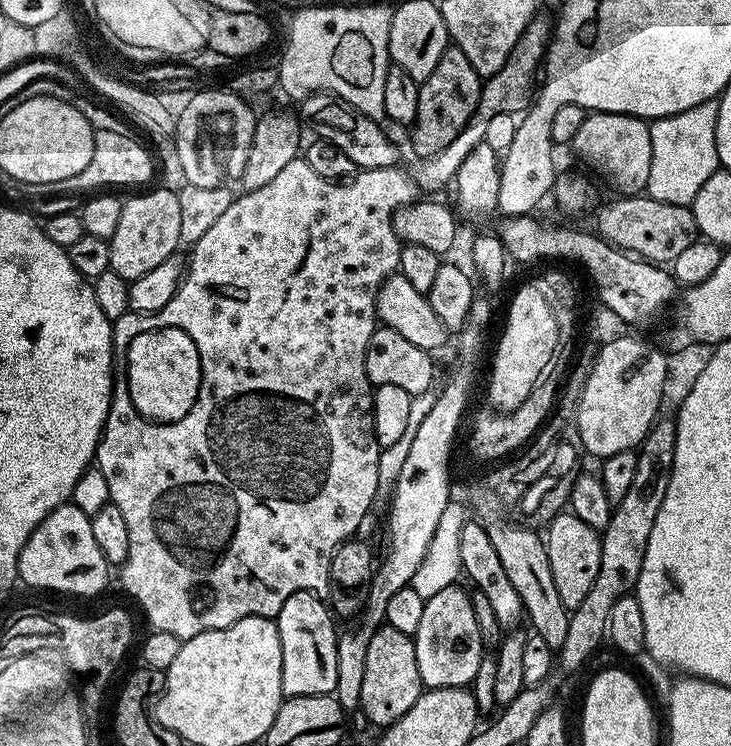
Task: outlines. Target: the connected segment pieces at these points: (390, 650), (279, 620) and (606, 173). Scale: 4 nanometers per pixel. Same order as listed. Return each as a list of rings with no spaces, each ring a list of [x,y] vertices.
[[[381,626],[367,637],[367,642],[366,674],[362,674],[359,708],[366,712],[369,725],[387,726],[402,718],[402,714],[406,714],[406,710],[410,710],[420,697],[422,685],[418,674],[416,641],[402,634],[402,630]]]
[[[295,592],[286,598],[282,610],[274,619],[282,646],[282,690],[285,697],[335,693],[338,682],[338,631],[329,605],[315,592]]]
[[[588,112],[582,126],[578,126],[578,134],[574,134],[571,147],[576,148],[577,154],[602,179],[609,180],[617,188],[617,193],[635,196],[647,189],[652,161],[649,121],[613,112]]]

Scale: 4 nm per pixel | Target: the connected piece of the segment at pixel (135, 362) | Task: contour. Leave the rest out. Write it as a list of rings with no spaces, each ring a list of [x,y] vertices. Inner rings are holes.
[[[172,324],[172,326],[162,326],[162,332],[160,332],[160,334],[150,334],[150,336],[140,336],[140,338],[138,338],[138,340],[136,340],[136,342],[132,342],[132,346],[130,346],[130,350],[122,350],[122,362],[130,362],[130,372],[122,372],[122,374],[130,374],[130,396],[132,396],[132,400],[136,400],[136,404],[138,404],[138,406],[140,406],[140,408],[142,408],[142,410],[144,410],[144,412],[146,412],[146,414],[152,414],[152,416],[160,416],[160,418],[178,418],[178,416],[180,416],[180,414],[182,414],[182,412],[184,412],[184,410],[186,410],[186,408],[188,408],[188,406],[190,406],[190,402],[192,402],[192,400],[196,400],[196,387],[194,387],[194,384],[193,384],[193,381],[192,381],[192,380],[191,380],[191,379],[190,379],[190,380],[189,380],[189,381],[188,381],[188,380],[184,380],[184,381],[180,381],[180,380],[179,380],[179,378],[178,378],[178,377],[176,377],[176,375],[178,375],[178,374],[179,374],[179,372],[180,372],[180,367],[182,367],[182,366],[183,366],[183,364],[184,364],[184,360],[183,360],[183,358],[182,358],[182,357],[180,357],[180,356],[184,356],[184,355],[186,355],[186,354],[187,354],[187,353],[188,353],[188,355],[189,355],[189,352],[190,352],[190,348],[189,348],[189,345],[191,345],[191,344],[192,344],[192,343],[194,343],[194,336],[188,336],[188,335],[190,335],[190,330],[186,330],[186,328],[184,328],[184,326],[182,326],[182,324]],[[176,336],[177,336],[177,337],[178,337],[178,338],[186,338],[186,340],[187,340],[187,343],[188,343],[188,344],[189,344],[189,345],[188,345],[188,344],[187,344],[187,343],[184,343],[184,342],[183,342],[183,344],[172,344],[172,337],[176,337]]]

